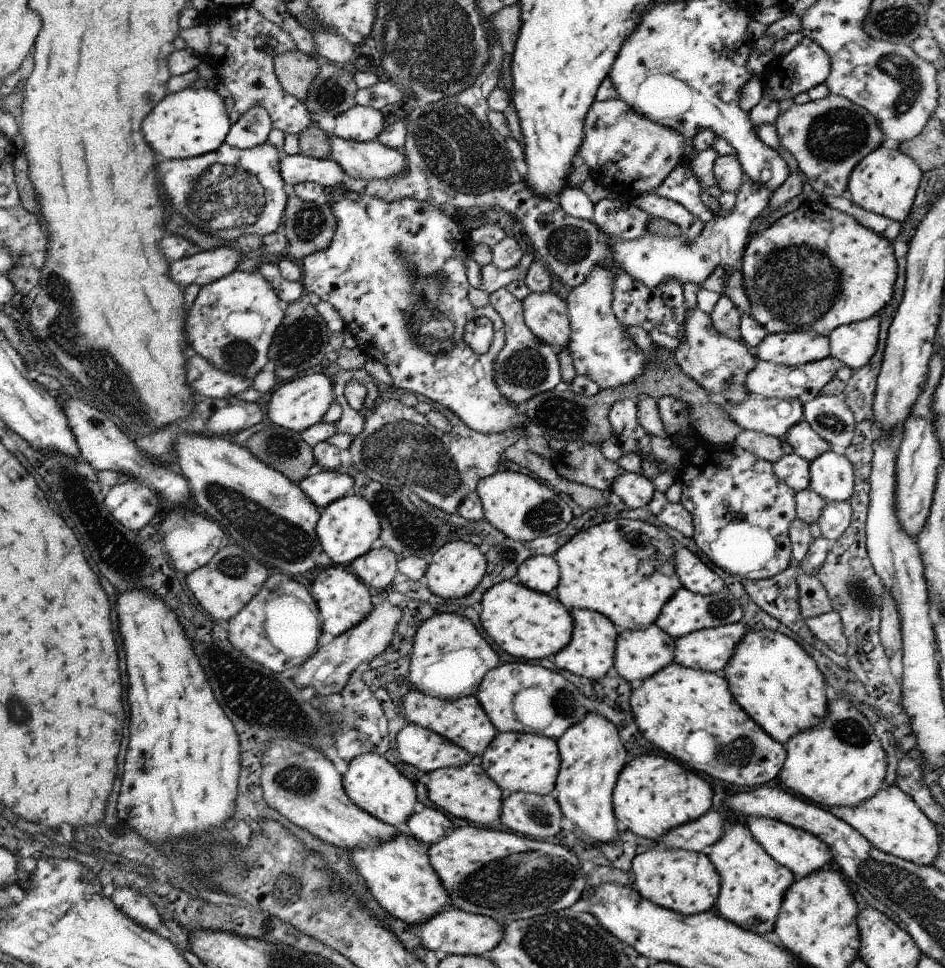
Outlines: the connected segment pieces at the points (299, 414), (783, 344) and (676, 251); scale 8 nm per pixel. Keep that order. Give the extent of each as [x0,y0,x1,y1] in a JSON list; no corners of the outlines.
[[267,374,332,433],[753,330,830,368],[608,178,773,314]]

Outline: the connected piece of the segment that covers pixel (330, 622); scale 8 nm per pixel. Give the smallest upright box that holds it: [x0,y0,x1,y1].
[310,565,375,637]

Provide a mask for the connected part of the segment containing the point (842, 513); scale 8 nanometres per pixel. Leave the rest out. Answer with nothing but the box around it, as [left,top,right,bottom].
[818,501,853,541]

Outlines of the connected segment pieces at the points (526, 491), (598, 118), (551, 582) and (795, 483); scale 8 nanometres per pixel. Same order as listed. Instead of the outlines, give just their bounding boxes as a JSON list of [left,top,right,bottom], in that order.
[[475,472,574,543],[578,98,686,201],[515,555,559,594],[772,454,810,492]]

